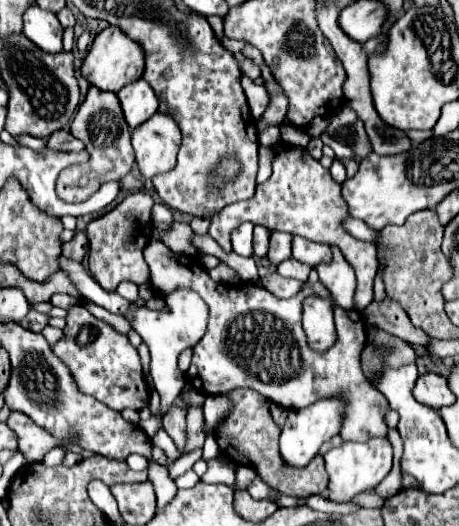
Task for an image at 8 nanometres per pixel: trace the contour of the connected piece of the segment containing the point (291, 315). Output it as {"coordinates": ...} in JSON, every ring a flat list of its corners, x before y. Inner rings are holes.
{"coordinates":[[151,241,145,251,145,261,151,269,151,285,169,295,175,287,191,287,209,305,209,325,205,337,193,347,191,371,187,381,207,395,225,395,237,387,249,387,285,409,303,409,323,397,347,397,347,413,341,427,345,441,369,441,387,437,383,421,389,409,387,399,365,379,361,371,361,351,367,343,363,317,355,311,335,307,337,341,327,351,319,353,307,345,301,327,301,303,309,295,331,297,321,281,303,283,301,291,289,299,279,299,253,283,215,283,203,269,197,257,175,255,161,241]]}

